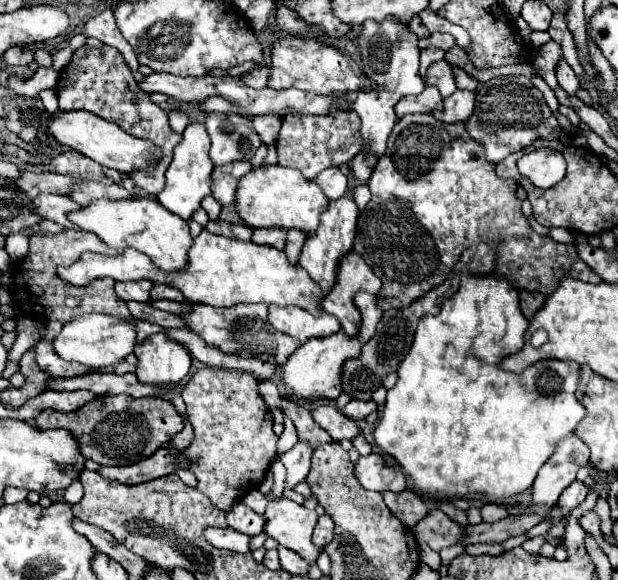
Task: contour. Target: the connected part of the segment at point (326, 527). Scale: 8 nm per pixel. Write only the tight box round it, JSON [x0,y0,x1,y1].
[313,514,333,548]

